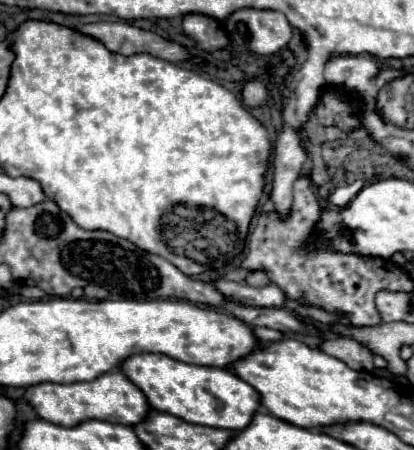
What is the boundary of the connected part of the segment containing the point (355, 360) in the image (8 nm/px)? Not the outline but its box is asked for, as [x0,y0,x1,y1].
[320,336,374,372]

